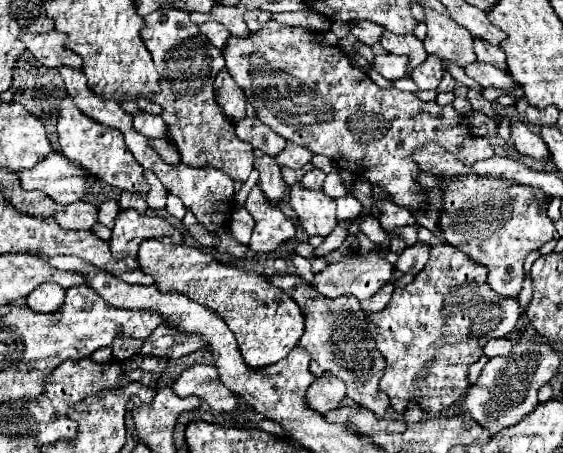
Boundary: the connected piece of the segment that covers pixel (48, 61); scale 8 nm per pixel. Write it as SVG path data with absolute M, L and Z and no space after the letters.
M23 32L20 40L32 52L32 56L46 68L62 68L62 66L70 66L76 70L82 68L80 56L72 54L72 50L64 48L64 42L68 40L68 36L62 32L50 32L50 34Z

